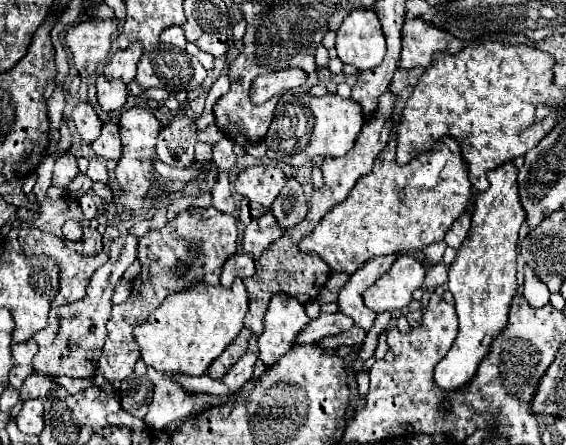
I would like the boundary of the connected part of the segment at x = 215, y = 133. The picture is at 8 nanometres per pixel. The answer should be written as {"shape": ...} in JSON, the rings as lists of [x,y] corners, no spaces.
{"shape":[[[216,122],[208,124],[204,130],[198,130],[198,142],[206,142],[206,144],[214,146],[222,138],[224,138],[224,132],[216,126]]]}

